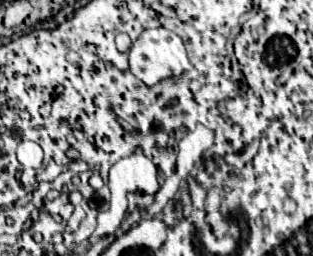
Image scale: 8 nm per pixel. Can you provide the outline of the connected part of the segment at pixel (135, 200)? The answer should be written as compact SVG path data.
M138 192L129 193L127 197L129 202L128 212L134 211L137 206L146 207L146 205L150 205L150 203L153 201L153 197L150 195Z

